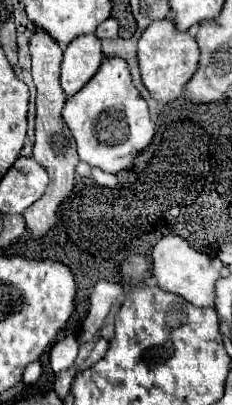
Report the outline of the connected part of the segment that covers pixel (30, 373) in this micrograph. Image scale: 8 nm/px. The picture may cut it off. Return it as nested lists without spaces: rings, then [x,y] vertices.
[[[36,360],[36,362],[30,362],[30,364],[24,368],[22,380],[24,380],[24,384],[32,384],[32,382],[36,382],[36,380],[40,378],[40,374],[42,374],[42,368],[40,368],[40,362]]]

